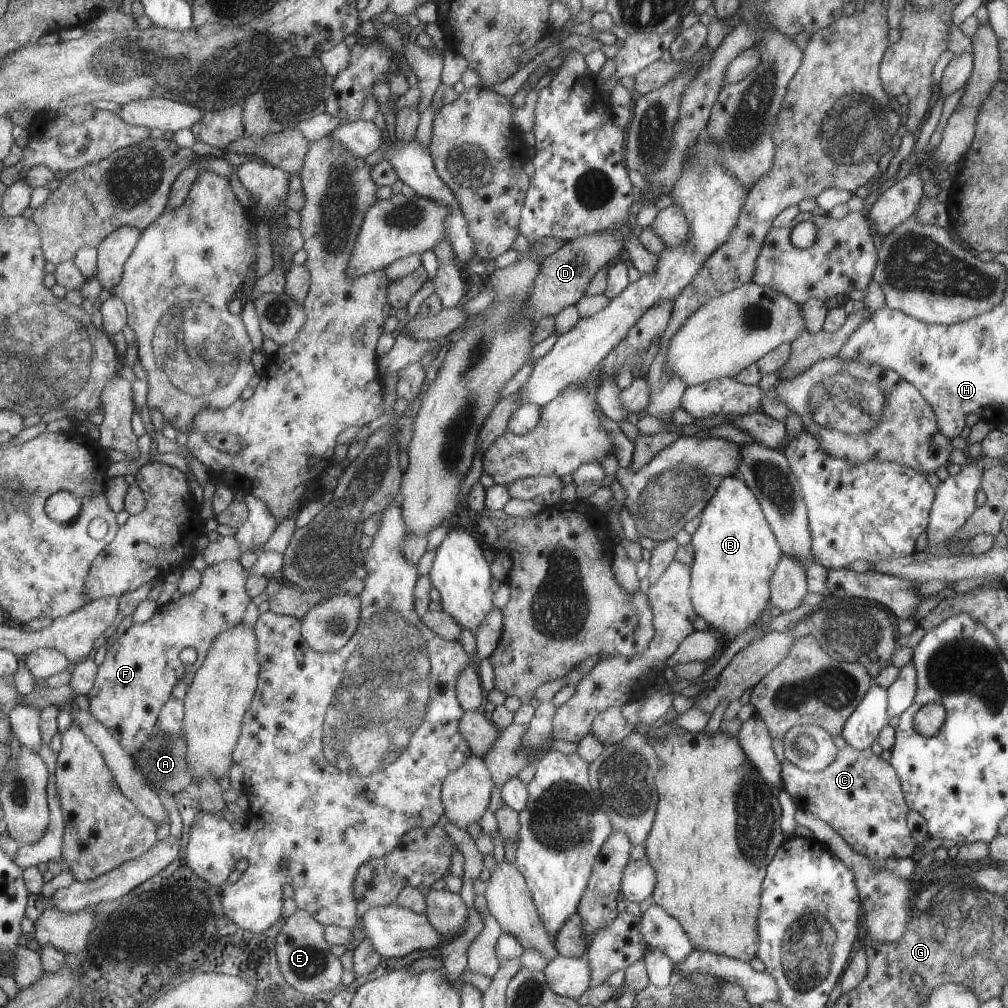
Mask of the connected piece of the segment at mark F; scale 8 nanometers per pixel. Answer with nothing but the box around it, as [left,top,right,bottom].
[88,560,251,757]

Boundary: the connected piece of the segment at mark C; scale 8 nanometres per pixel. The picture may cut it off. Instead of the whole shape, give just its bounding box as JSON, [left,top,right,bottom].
[781,745,914,859]

